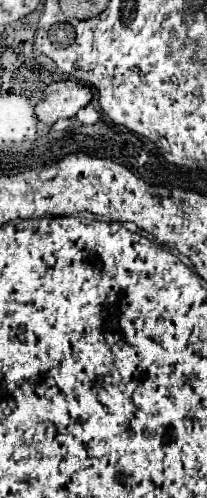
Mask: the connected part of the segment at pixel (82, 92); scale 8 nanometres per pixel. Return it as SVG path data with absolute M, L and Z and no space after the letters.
M60 80L44 90L42 100L36 104L36 118L44 124L54 124L60 118L76 116L90 100L90 86L76 80Z

